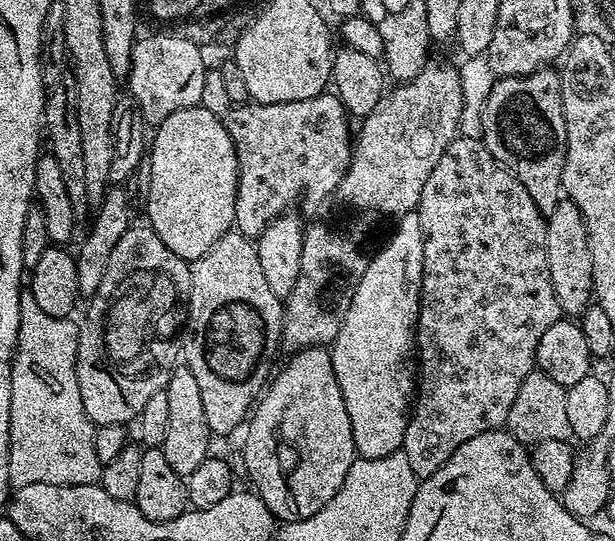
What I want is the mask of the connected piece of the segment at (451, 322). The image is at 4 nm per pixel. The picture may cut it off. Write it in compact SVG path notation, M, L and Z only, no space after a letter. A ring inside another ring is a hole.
M458 135L443 151L439 163L435 163L435 171L431 171L427 184L423 186L423 195L419 199L415 212L419 215L419 223L423 231L423 275L421 276L421 309L417 312L417 328L415 330L415 349L421 353L419 361L419 380L415 385L415 404L412 406L407 431L403 435L401 449L407 455L407 463L411 463L411 471L415 471L418 479L435 475L451 455L467 439L475 439L475 435L483 435L483 431L505 429L507 411L511 411L511 403L515 403L515 395L523 384L528 373L534 372L537 363L539 339L551 327L551 323L562 320L559 299L555 299L555 287L551 285L551 271L547 267L547 227L546 214L535 207L535 199L527 195L527 187L519 183L513 172L500 165L487 151L484 141L475 137Z

